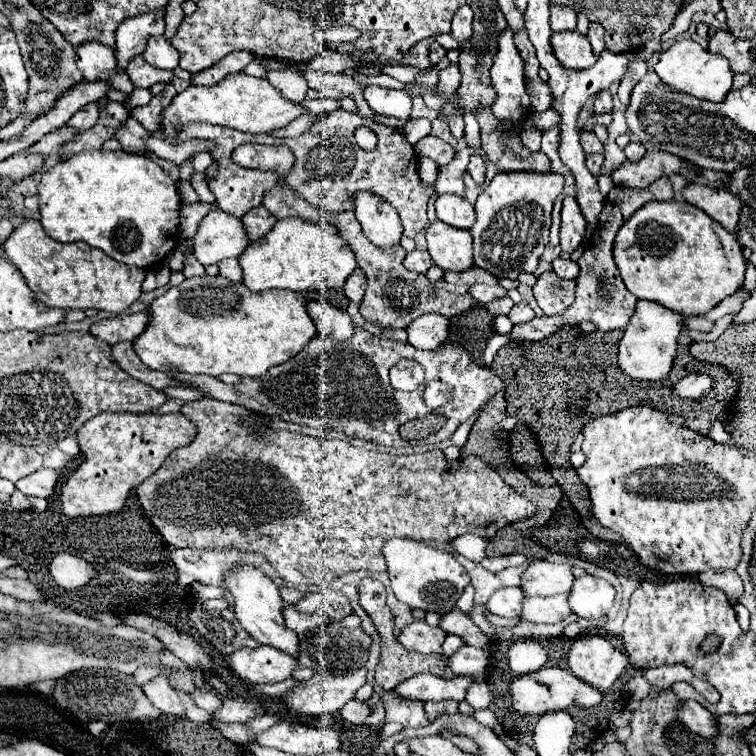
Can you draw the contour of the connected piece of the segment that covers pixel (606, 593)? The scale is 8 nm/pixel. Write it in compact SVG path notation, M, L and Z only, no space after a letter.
M582 575L574 579L568 605L578 617L598 619L612 607L614 597L616 591L608 581L594 575Z

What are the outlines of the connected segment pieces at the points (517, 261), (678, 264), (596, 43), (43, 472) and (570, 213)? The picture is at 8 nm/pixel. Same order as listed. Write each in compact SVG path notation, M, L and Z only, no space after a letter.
M498 173L476 199L476 223L470 227L474 263L498 279L516 279L522 271L534 273L548 243L552 203L564 187L564 177L546 173Z
M652 201L640 207L614 239L614 261L626 289L646 301L656 301L680 315L702 315L716 307L724 297L734 295L744 281L746 259L736 237L720 223L710 219L702 209L680 201Z
M590 23L590 31L588 31L588 41L592 45L592 51L596 57L600 57L602 51L606 51L606 43L604 43L604 29L600 27L600 23Z
M40 469L16 481L16 489L30 497L50 497L60 473L54 469Z
M564 197L562 207L562 225L560 225L560 247L566 253L572 253L578 249L578 245L584 239L586 231L586 219L580 215L580 207L574 197Z

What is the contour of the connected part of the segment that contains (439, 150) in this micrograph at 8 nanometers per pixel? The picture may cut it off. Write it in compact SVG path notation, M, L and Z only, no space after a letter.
M428 135L424 139L420 139L416 145L416 155L422 159L422 157L430 157L432 161L436 161L440 167L442 165L448 165L452 159L454 159L454 149L442 141L440 137L434 137L434 135Z

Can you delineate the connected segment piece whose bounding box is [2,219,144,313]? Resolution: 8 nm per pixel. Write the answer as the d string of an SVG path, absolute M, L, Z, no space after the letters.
M36 219L24 221L2 243L2 251L6 259L20 269L36 297L48 307L58 307L64 311L92 307L108 313L124 313L142 293L142 269L122 265L84 241L58 243L44 233Z

